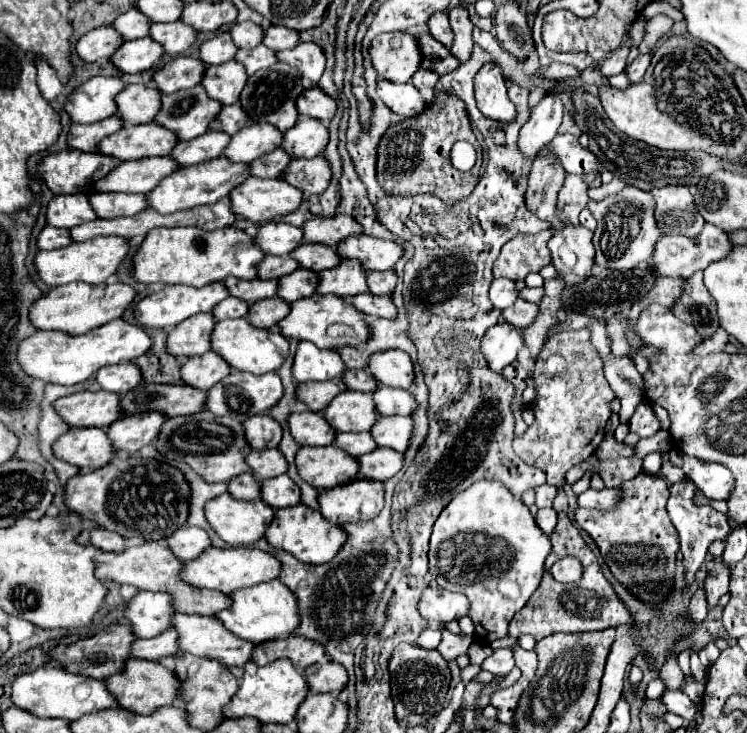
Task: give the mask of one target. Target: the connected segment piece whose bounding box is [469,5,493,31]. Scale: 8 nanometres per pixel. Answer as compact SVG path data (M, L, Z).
M473 5L469 7L469 17L471 17L471 23L473 23L475 27L479 27L479 29L483 29L483 31L491 31L491 27L493 27L491 17L479 17Z

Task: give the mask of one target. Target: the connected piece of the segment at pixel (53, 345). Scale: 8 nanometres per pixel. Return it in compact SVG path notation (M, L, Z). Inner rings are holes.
M113 319L101 327L95 327L83 335L69 337L65 333L45 333L37 331L31 337L19 341L17 363L21 371L33 379L55 385L77 385L93 377L97 369L113 363L127 363L151 347L151 337L137 325L125 323L123 319Z

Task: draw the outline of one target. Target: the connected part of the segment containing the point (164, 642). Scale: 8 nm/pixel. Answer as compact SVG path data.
M167 629L151 639L135 639L131 643L129 655L147 661L157 661L159 657L171 657L175 651L177 651L177 633L173 633L173 629Z

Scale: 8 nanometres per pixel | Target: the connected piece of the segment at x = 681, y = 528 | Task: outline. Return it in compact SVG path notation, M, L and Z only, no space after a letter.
M683 479L675 485L671 485L671 495L667 501L667 511L669 517L675 525L675 529L679 531L679 539L681 539L681 553L683 553L683 565L687 569L687 581L693 583L695 571L707 561L707 549L713 541L717 539L725 539L731 533L729 527L729 517L725 513L715 511L709 505L697 507L695 505L695 483L689 479Z

